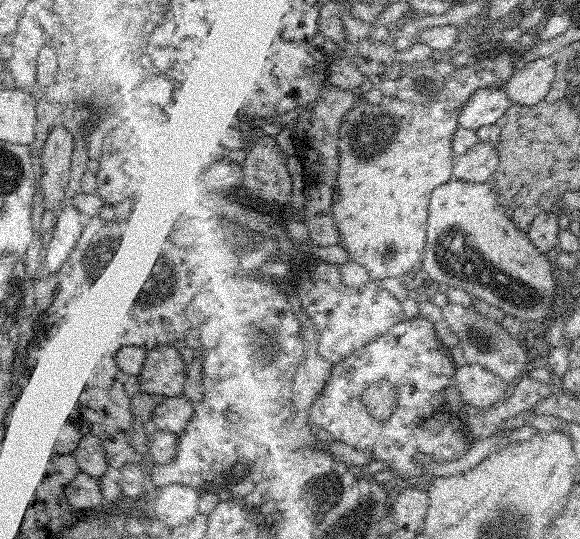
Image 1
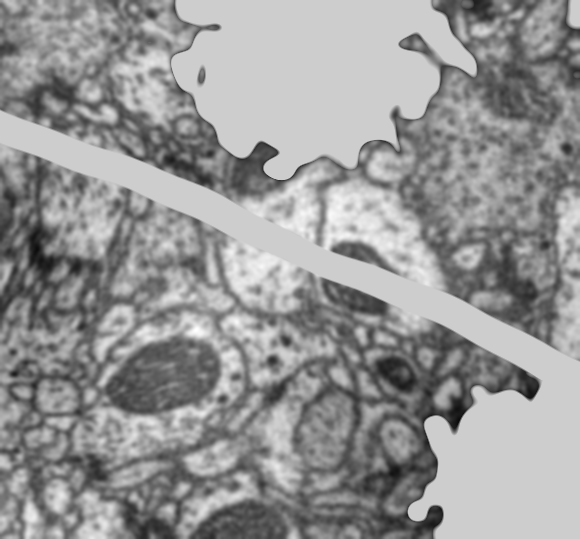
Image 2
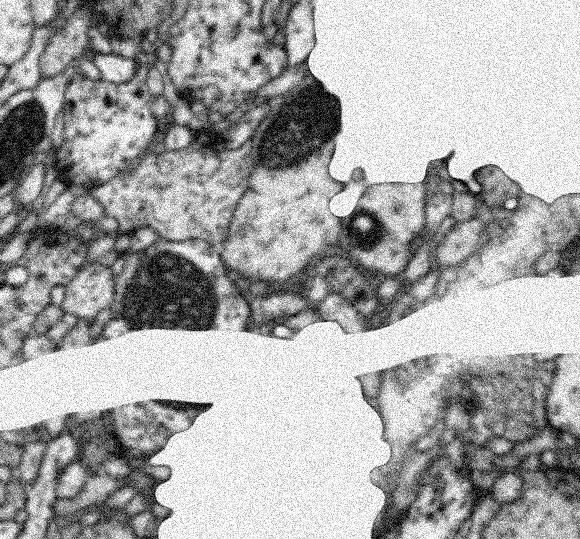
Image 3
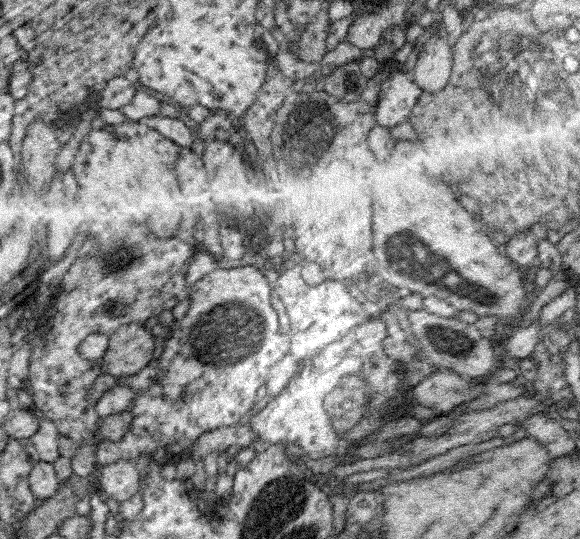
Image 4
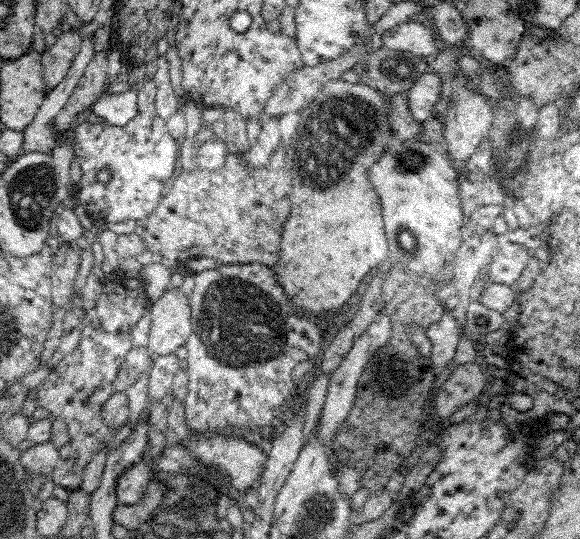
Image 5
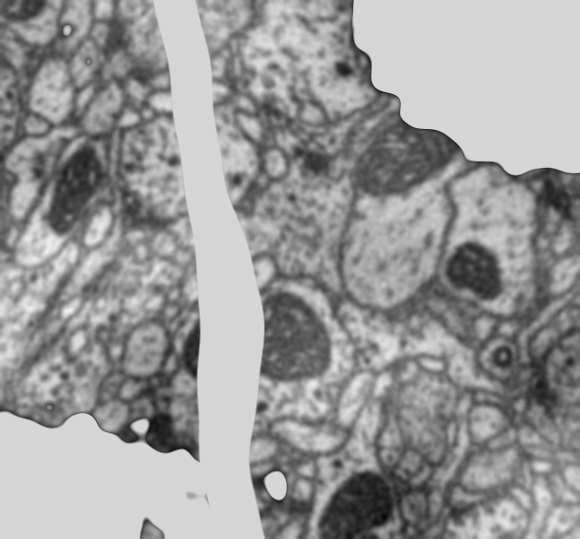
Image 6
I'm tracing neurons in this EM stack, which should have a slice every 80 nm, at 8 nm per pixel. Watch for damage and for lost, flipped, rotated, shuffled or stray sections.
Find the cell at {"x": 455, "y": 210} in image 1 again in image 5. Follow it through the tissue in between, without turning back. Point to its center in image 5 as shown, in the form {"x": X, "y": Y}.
{"x": 422, "y": 214}

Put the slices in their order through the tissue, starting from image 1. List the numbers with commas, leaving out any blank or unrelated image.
1, 4, 2, 6, 3, 5

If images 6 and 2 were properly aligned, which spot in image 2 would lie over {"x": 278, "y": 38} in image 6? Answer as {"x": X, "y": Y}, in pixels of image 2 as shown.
{"x": 151, "y": 60}

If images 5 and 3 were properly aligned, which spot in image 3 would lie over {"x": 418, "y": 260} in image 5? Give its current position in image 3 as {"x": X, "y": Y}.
{"x": 365, "y": 241}

